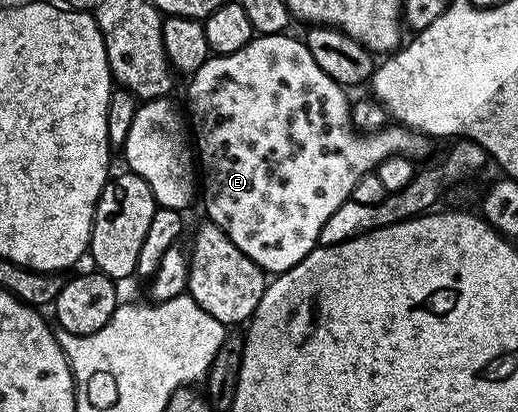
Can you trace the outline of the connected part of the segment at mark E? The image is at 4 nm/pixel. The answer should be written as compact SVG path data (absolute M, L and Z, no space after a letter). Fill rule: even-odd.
M287 32L260 34L237 52L209 56L205 64L201 64L201 68L197 68L197 72L190 75L188 82L191 83L187 86L187 106L185 105L186 113L189 115L189 126L193 131L193 146L197 151L197 162L201 167L201 202L203 198L203 206L207 209L206 217L222 228L225 236L229 236L229 240L233 240L233 244L237 244L237 248L241 248L241 252L245 252L245 256L253 260L253 264L257 264L271 276L283 274L289 268L293 268L298 262L305 260L305 256L309 256L311 250L320 245L319 237L325 220L329 220L329 216L333 216L333 212L337 212L341 204L352 201L354 194L351 193L362 184L363 177L370 170L371 173L378 171L381 160L389 160L389 156L398 154L412 160L420 160L419 158L426 156L427 142L429 143L428 135L398 124L388 124L382 130L370 132L356 130L351 125L348 91L338 86L329 76L325 76L321 68L317 68L317 60L309 56L306 41L299 39L298 42L289 35L290 33Z

